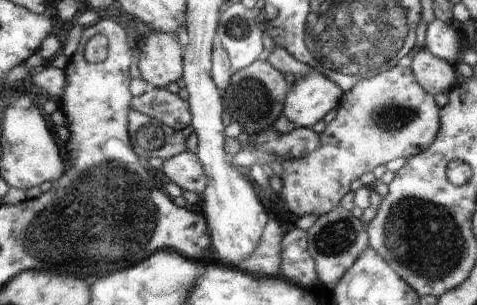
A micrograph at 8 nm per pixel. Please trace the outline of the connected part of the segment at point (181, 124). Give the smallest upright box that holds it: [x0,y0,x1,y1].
[133,88,191,131]

